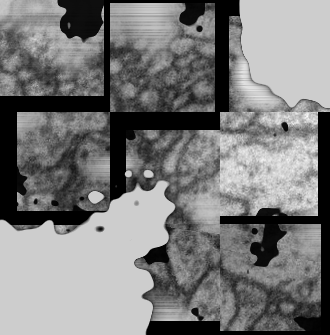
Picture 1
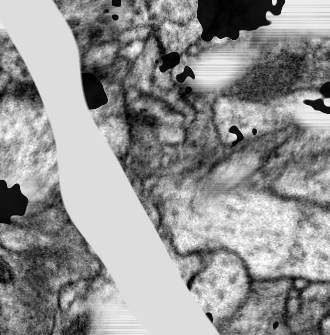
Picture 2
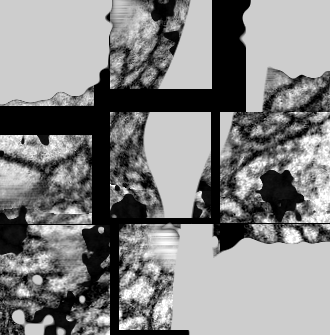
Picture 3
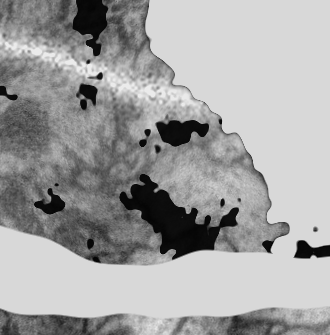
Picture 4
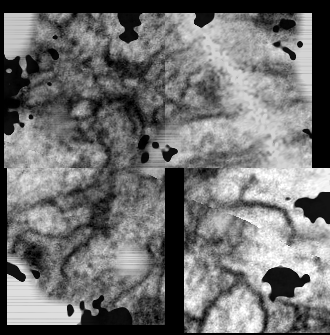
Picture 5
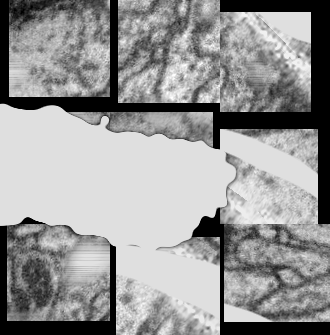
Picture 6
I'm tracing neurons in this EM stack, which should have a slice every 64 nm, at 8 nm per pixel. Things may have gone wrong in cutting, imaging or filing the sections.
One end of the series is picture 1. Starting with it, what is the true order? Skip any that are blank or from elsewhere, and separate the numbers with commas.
1, 5, 6, 3, 2, 4

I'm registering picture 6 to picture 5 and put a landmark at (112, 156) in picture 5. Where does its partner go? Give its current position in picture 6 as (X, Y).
(230, 72)

